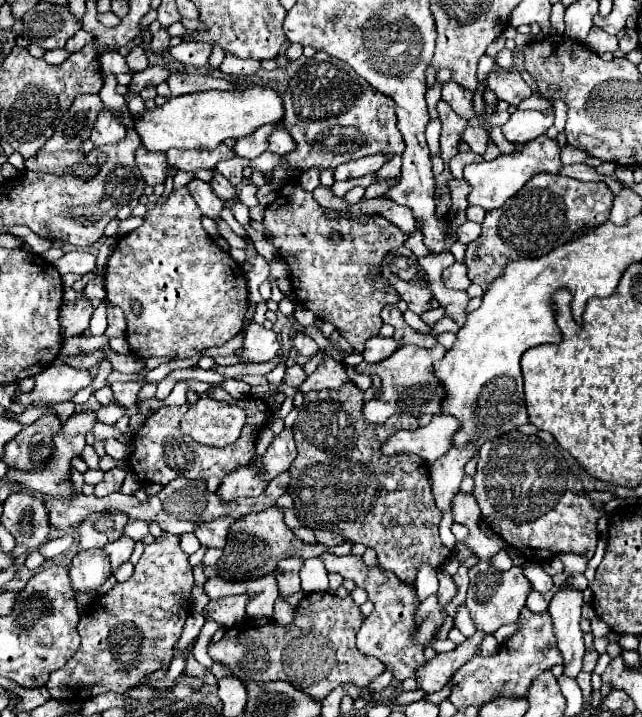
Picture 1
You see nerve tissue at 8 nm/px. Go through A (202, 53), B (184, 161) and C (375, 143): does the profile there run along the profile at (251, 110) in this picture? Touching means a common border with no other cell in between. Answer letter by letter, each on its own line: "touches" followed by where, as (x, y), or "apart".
A: apart
B: touches (193, 149)
C: touches (284, 111)

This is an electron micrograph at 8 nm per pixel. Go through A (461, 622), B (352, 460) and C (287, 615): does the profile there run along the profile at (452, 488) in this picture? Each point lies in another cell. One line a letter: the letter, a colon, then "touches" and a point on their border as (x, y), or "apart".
A: apart
B: touches (431, 492)
C: apart

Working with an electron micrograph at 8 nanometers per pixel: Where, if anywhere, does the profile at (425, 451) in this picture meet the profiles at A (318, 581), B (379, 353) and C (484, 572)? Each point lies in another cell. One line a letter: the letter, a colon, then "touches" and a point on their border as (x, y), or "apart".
A: apart
B: apart
C: apart

